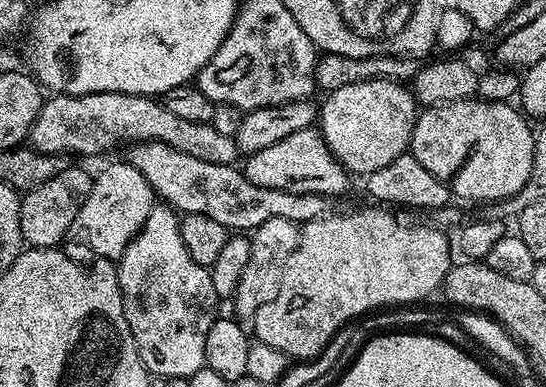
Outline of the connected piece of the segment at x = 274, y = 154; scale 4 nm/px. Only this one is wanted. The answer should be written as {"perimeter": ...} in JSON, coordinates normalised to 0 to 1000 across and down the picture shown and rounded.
{"perimeter":[[[581,331],[533,341],[533,351],[511,362],[511,372],[496,372],[496,382],[482,382],[482,393],[458,398],[447,416],[449,450],[467,475],[482,486],[529,491],[537,501],[612,506],[628,499],[643,468],[639,442],[603,390],[593,351]]]}

